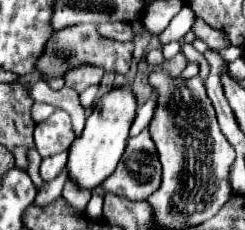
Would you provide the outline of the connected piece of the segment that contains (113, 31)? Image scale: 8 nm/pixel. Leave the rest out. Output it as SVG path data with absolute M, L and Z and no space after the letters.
M114 21L110 25L98 25L98 31L104 33L106 37L112 37L112 39L132 39L134 37L132 25L126 25L120 21Z

